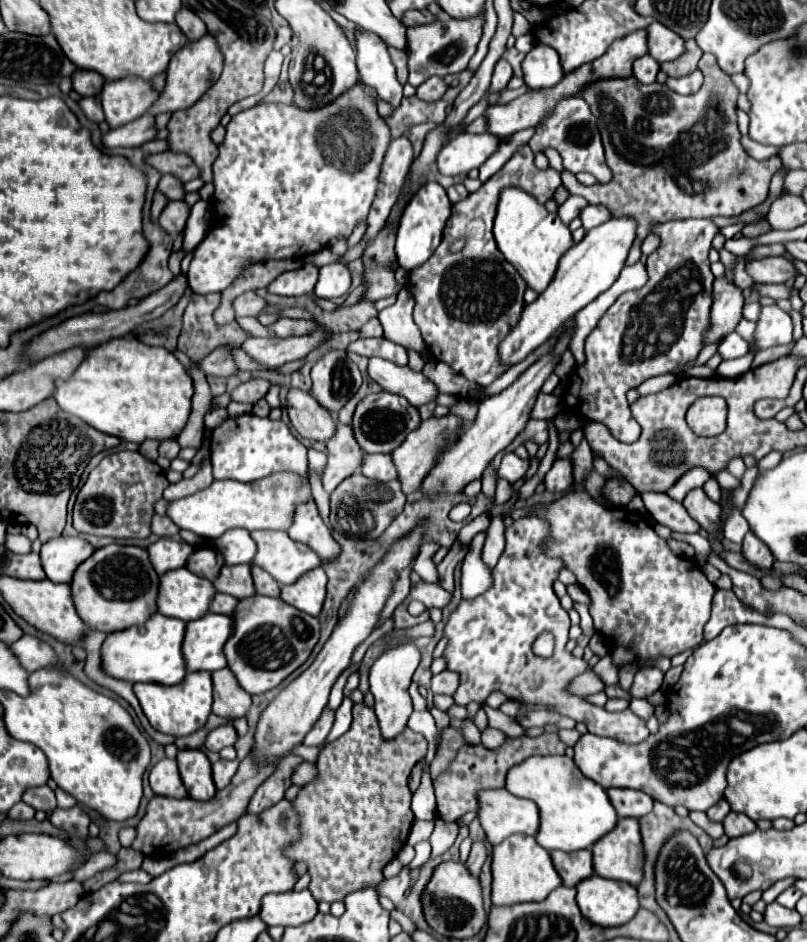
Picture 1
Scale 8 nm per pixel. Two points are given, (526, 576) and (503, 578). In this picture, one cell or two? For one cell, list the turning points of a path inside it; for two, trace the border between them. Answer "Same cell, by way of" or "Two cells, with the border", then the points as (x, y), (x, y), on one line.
Same cell, by way of (515, 571)

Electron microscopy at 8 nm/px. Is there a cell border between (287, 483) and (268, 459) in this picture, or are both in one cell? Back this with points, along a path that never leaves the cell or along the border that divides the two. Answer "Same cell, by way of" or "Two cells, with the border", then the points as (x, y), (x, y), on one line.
Two cells, with the border (215, 480), (233, 479), (242, 483), (251, 483), (279, 472), (293, 472), (293, 474), (300, 474), (305, 479), (308, 468), (308, 446)

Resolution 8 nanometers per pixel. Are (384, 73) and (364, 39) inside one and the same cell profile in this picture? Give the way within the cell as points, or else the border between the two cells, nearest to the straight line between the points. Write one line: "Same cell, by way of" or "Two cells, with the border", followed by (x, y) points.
Same cell, by way of (373, 58)

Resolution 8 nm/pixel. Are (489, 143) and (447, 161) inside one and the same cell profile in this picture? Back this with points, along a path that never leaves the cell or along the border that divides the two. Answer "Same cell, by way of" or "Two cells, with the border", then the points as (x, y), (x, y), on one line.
Same cell, by way of (468, 155)

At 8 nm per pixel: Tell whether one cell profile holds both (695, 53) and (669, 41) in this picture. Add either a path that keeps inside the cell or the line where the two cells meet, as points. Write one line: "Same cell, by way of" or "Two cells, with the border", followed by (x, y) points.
Two cells, with the border (660, 64), (673, 61), (674, 59), (678, 59), (680, 55), (683, 55), (686, 52), (685, 40)

